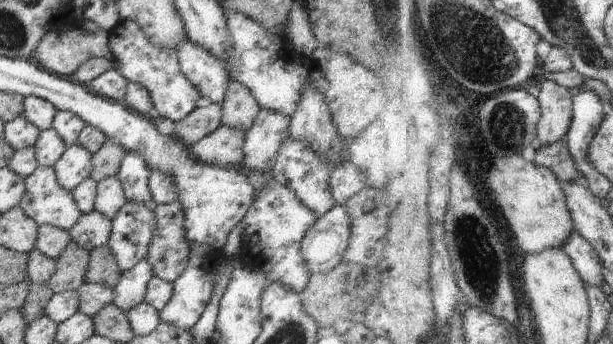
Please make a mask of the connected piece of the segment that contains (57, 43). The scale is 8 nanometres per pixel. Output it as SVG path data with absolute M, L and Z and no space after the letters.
M81 17L75 22L65 22L55 28L49 30L41 40L39 46L35 48L32 57L43 66L47 68L50 73L70 78L75 70L90 58L103 57L113 60L111 52L109 52L109 33L97 26L91 20L83 20Z

